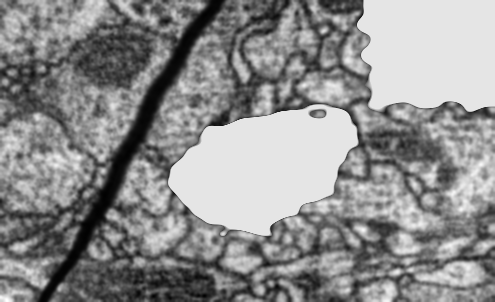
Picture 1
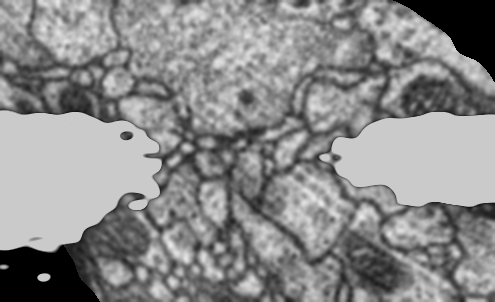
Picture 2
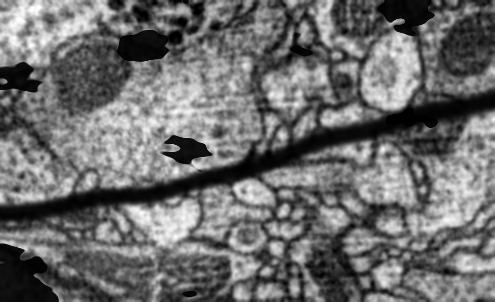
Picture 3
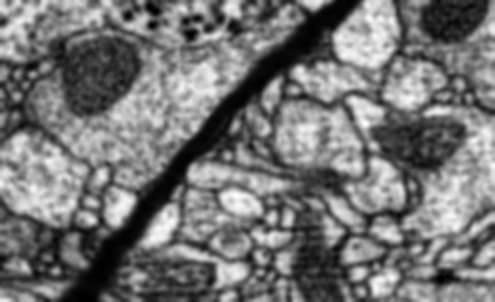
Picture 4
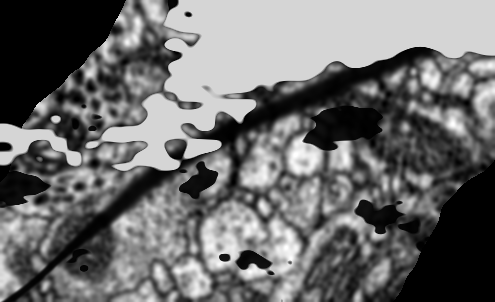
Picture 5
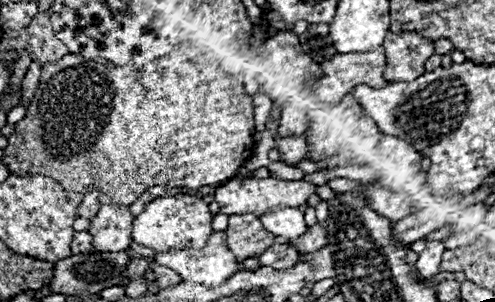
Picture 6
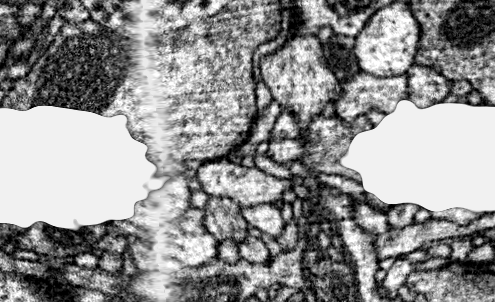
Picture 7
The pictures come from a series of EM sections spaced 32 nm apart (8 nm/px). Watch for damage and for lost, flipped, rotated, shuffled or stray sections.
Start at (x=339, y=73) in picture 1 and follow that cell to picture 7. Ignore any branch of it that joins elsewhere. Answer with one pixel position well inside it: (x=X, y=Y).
(x=363, y=94)

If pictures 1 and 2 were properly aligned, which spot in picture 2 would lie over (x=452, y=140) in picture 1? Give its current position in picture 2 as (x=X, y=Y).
(x=405, y=277)

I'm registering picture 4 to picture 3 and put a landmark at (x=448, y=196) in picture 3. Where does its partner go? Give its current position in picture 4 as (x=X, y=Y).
(x=441, y=205)

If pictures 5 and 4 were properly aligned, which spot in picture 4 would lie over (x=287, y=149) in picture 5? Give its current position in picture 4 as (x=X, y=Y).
(x=237, y=190)

